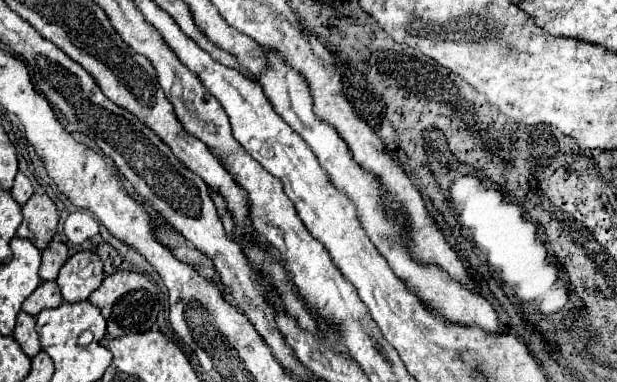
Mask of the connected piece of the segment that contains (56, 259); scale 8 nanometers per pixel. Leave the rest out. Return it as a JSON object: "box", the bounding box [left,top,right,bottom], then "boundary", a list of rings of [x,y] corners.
{"box":[39,238,69,282],"boundary":[[[55,238],[51,240],[51,244],[43,250],[43,262],[41,262],[41,268],[39,268],[39,276],[43,282],[47,280],[55,280],[57,278],[57,272],[61,270],[61,266],[67,262],[69,254],[67,254],[67,246]]]}

